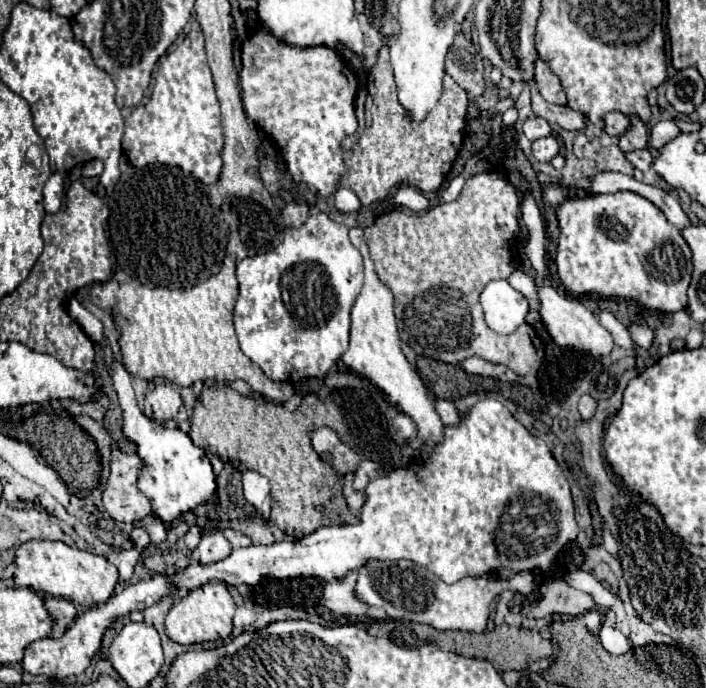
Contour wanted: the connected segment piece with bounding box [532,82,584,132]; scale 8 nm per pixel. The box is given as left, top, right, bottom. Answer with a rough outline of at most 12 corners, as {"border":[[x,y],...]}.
{"border":[[532,82],[536,116],[564,130],[582,130],[584,116],[568,106],[546,102]]}

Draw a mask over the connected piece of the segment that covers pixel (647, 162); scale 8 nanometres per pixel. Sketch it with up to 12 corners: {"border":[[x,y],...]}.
{"border":[[648,150],[626,152],[634,168],[650,168],[654,156]]}

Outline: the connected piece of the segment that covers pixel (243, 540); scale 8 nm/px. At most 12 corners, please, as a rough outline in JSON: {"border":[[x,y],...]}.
{"border":[[224,528],[224,536],[232,548],[254,546],[246,534]]}

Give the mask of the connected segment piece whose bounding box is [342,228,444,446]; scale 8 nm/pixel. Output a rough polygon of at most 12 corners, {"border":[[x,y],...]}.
{"border":[[362,228],[350,240],[364,258],[342,362],[384,390],[440,442],[434,398],[400,350],[394,294],[378,278]]}

